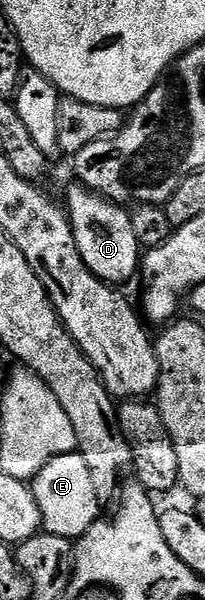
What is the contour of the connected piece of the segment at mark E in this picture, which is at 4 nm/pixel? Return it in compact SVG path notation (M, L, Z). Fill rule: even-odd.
M69 451L48 461L48 465L44 465L44 469L34 476L32 490L36 505L40 505L42 525L47 535L77 541L100 518L100 504L92 486L92 476L88 474L88 464L77 451Z

